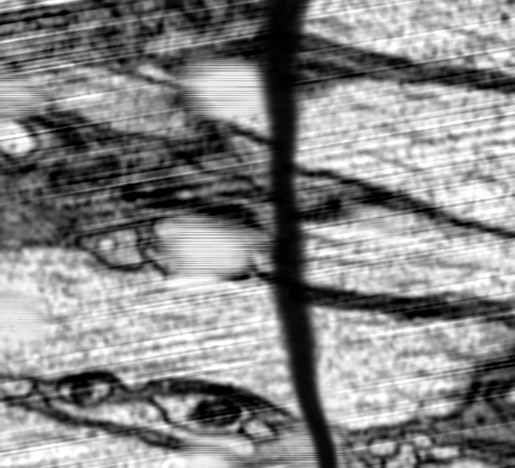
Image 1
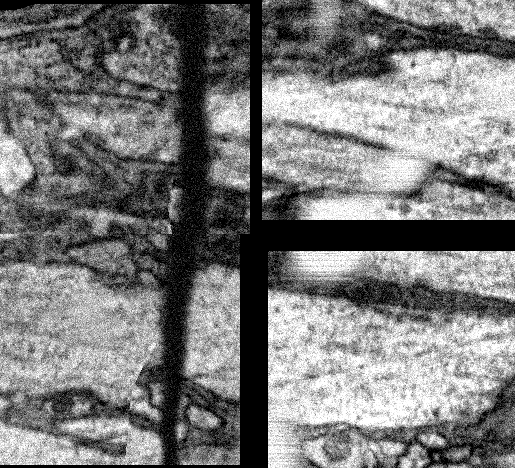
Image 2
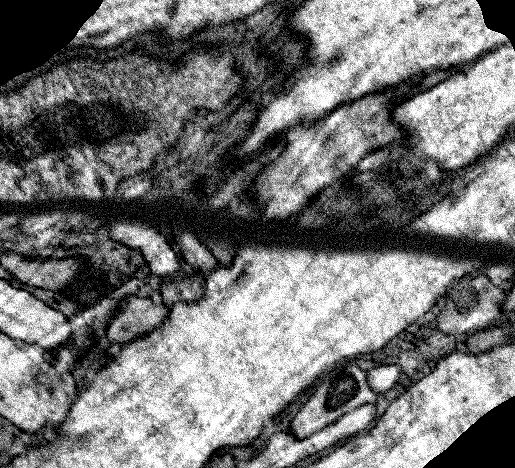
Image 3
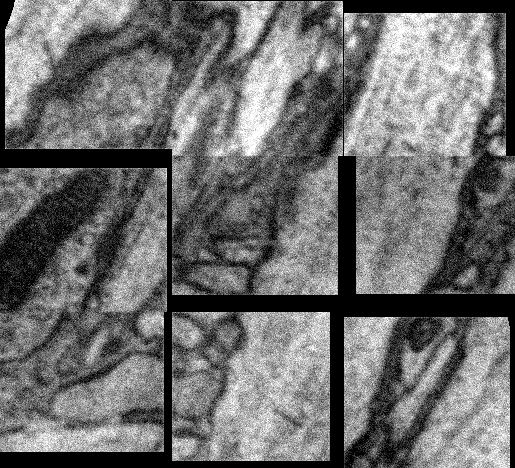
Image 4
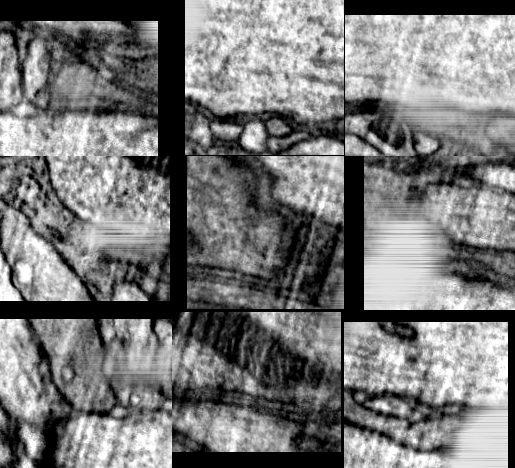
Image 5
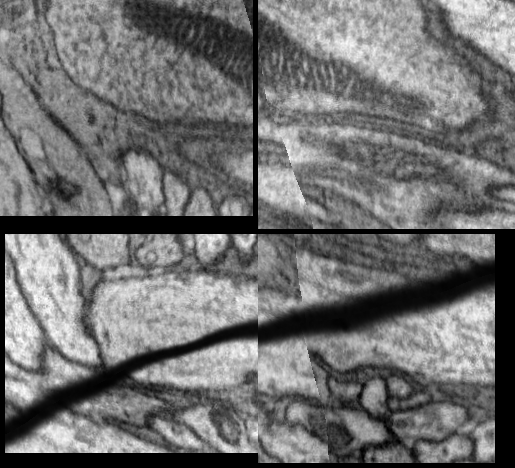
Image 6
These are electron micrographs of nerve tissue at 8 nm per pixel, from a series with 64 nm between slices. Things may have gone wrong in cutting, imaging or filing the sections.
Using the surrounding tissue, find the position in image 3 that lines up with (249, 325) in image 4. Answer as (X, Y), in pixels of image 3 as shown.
(210, 282)

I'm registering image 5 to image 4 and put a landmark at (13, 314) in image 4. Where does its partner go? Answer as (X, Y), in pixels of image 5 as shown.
(102, 174)

